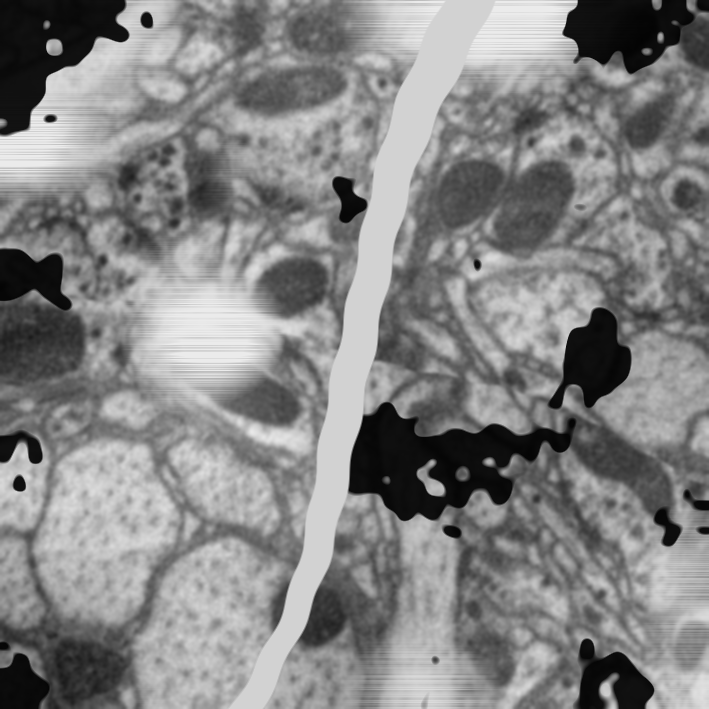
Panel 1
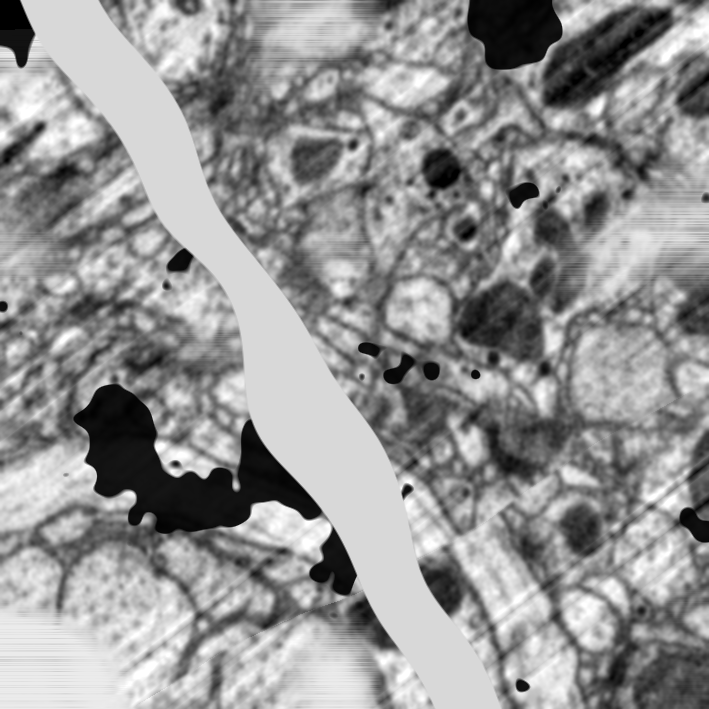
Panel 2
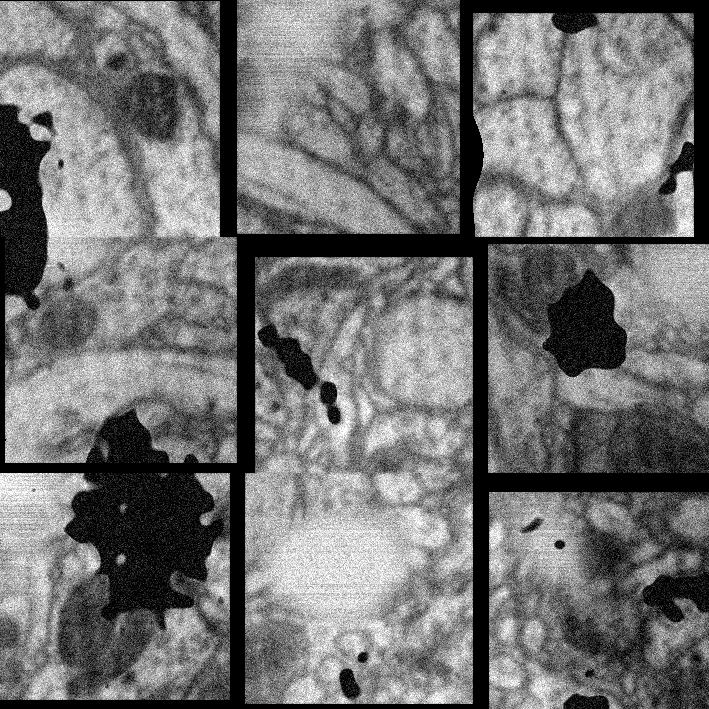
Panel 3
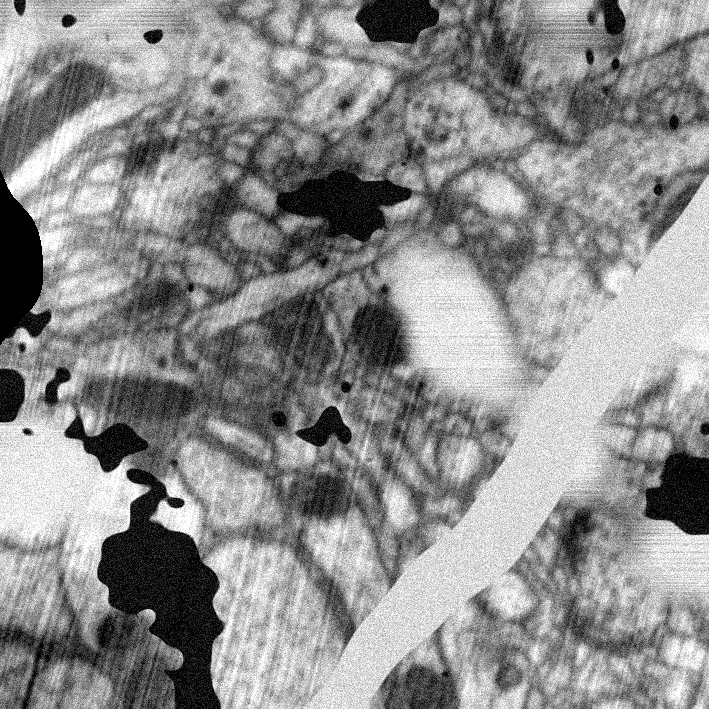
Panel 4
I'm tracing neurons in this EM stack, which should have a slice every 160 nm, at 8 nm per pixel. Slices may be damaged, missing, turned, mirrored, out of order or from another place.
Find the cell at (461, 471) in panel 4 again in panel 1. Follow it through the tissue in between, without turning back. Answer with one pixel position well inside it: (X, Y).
(487, 506)

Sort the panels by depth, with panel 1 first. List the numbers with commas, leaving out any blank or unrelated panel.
1, 3, 2, 4

